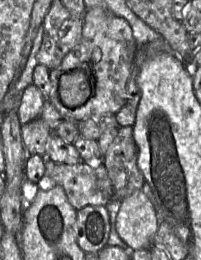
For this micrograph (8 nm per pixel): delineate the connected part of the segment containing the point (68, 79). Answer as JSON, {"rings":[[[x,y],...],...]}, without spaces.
{"rings":[[[84,71],[64,73],[59,80],[59,98],[68,108],[84,105],[92,94],[88,76]]]}

